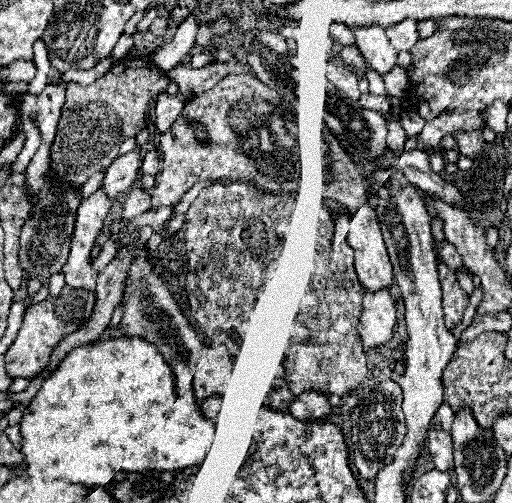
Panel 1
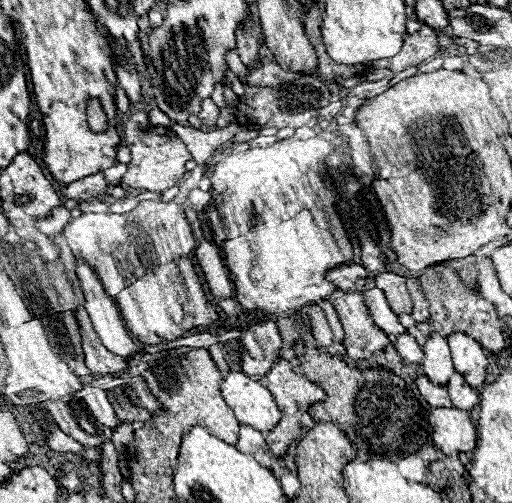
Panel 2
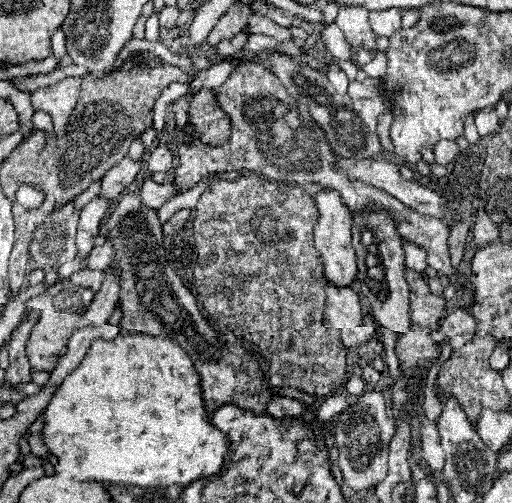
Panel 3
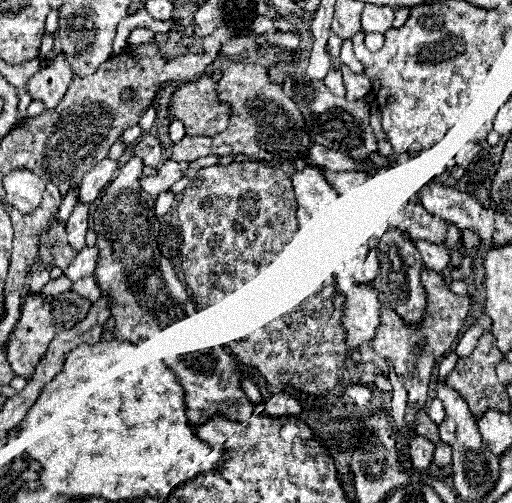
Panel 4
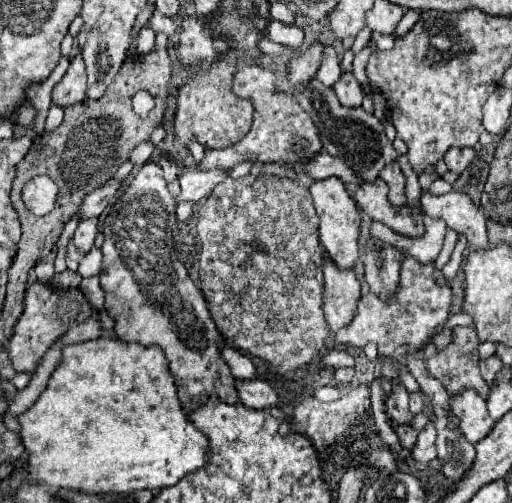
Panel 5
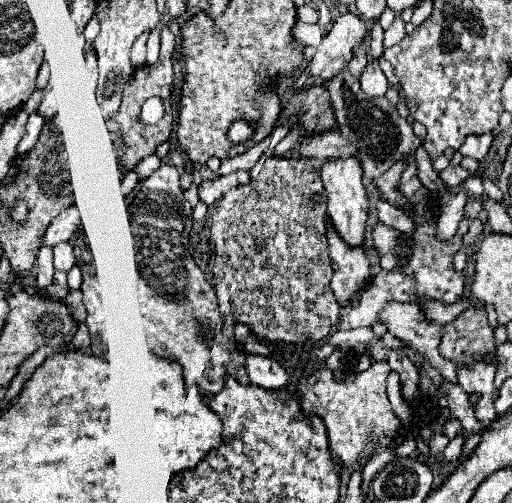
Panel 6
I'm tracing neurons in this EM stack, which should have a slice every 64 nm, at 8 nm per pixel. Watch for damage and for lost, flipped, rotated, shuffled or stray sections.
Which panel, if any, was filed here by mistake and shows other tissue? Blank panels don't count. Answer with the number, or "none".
2

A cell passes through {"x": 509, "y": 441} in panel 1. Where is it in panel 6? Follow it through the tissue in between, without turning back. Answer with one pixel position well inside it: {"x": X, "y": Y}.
{"x": 478, "y": 377}

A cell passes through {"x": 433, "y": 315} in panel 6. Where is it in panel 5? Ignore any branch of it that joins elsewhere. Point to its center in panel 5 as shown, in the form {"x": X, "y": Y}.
{"x": 463, "y": 319}

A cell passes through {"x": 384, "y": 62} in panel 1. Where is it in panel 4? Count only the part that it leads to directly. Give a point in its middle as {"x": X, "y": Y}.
{"x": 346, "y": 22}

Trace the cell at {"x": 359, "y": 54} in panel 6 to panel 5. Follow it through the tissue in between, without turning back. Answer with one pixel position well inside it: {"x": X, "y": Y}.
{"x": 330, "y": 72}

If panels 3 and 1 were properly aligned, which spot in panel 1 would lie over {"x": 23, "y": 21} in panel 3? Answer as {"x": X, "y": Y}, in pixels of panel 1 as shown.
{"x": 8, "y": 26}

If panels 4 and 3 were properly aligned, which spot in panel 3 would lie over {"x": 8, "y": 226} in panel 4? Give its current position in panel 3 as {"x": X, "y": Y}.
{"x": 11, "y": 228}

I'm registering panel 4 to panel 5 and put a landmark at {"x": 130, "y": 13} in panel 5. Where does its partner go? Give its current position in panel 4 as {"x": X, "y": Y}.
{"x": 114, "y": 6}

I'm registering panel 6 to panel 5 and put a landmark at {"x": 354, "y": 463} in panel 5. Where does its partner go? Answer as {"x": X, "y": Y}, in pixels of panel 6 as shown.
{"x": 367, "y": 449}

